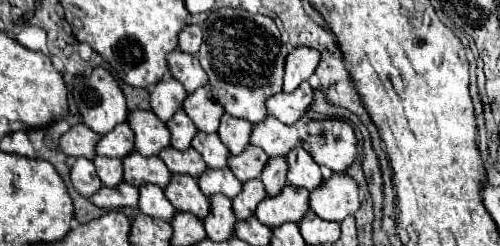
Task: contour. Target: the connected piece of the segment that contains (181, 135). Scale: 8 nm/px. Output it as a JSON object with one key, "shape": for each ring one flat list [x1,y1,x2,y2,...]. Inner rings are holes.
{"shape":[[177,110,175,116,167,122,167,128,171,132,171,146,177,150,187,150,191,146,191,138,197,134,195,124,183,114,183,110]]}

